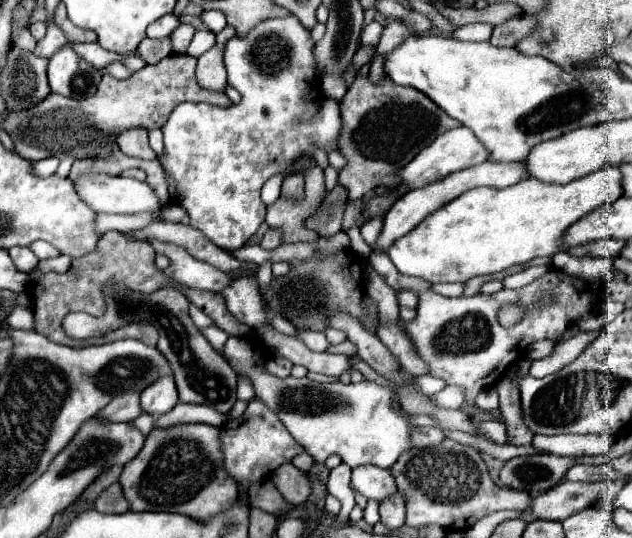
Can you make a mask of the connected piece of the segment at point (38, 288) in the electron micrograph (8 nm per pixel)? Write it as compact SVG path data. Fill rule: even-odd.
M106 232L98 240L98 244L92 252L88 252L82 258L72 260L68 272L64 272L64 274L48 272L42 278L38 278L38 282L34 282L34 284L28 282L24 292L30 294L34 300L34 330L38 334L44 334L48 340L52 340L56 344L80 348L80 346L90 346L90 344L106 344L106 342L114 342L114 340L122 340L122 338L138 338L144 344L156 344L156 340L158 340L156 328L152 328L150 324L144 324L144 322L130 322L126 326L120 326L118 330L104 334L102 338L74 340L74 338L66 336L66 332L62 328L62 320L70 312L86 312L96 318L104 316L106 302L104 302L102 288L106 284L120 284L120 286L126 286L128 290L138 290L138 292L154 292L154 290L162 288L166 282L170 282L170 280L166 280L166 276L162 276L162 272L154 266L154 248L148 242L130 240L122 232Z

